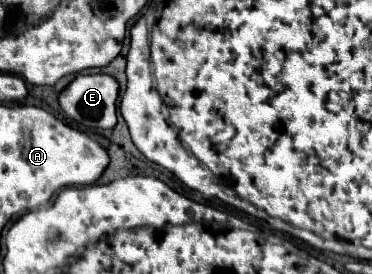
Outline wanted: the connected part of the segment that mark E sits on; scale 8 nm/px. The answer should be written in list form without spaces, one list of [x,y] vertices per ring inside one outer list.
[[[79,74],[59,94],[59,106],[71,120],[75,120],[87,128],[109,130],[117,124],[117,96],[119,96],[119,84],[115,78],[111,78],[107,74]]]

